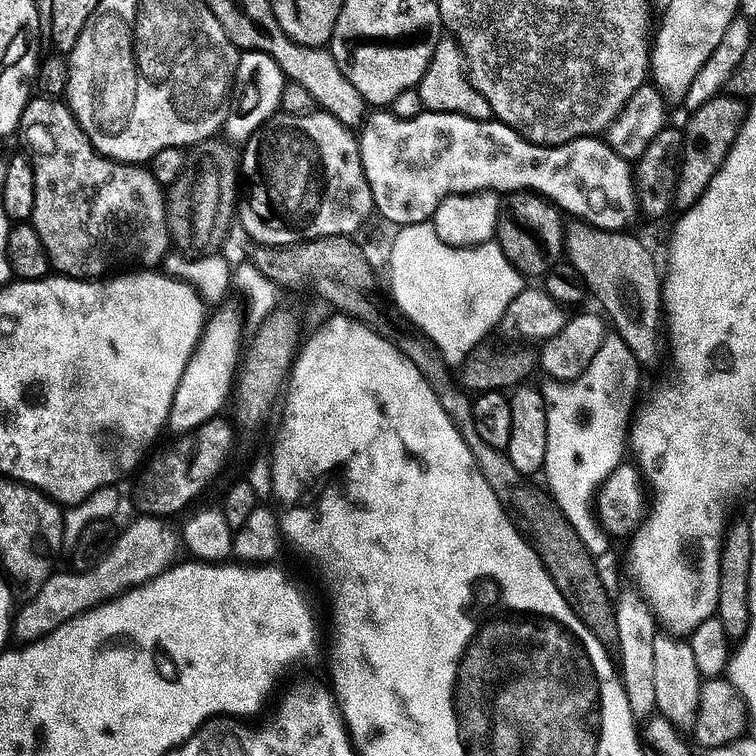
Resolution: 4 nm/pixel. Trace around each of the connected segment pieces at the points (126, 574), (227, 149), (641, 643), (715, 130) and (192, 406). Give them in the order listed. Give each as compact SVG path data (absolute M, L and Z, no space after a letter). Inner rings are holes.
M145 515L144 520L136 520L128 529L121 531L116 537L116 544L97 562L95 568L88 572L75 570L57 571L49 578L41 592L28 603L25 603L14 616L14 636L21 645L32 644L36 640L46 638L58 630L66 622L76 616L116 600L125 592L140 588L158 578L177 563L176 555L182 552L182 540L171 528L171 523L155 516Z
M213 138L204 141L199 145L200 152L190 164L190 171L186 170L180 176L178 182L174 182L171 188L167 189L166 199L168 201L168 229L172 232L172 242L177 253L183 253L187 257L205 257L221 251L224 239L232 228L232 220L238 216L238 196L236 200L236 183L239 185L242 180L242 172L238 167L238 156L234 153L233 145L220 138Z
M639 595L624 596L615 601L618 620L618 632L621 635L618 653L618 675L624 681L626 698L630 698L630 710L637 721L644 722L657 715L655 671L654 671L654 642L658 635L658 621L652 615L652 609L644 603Z
M721 94L687 117L689 119L688 128L683 129L684 161L680 163L680 177L676 183L674 208L677 213L689 212L706 194L706 190L710 190L710 182L714 182L718 170L722 170L722 166L742 130L748 110L749 105L745 101Z
M230 305L219 307L215 311L217 313L207 319L199 346L187 364L178 390L175 391L167 427L169 433L174 433L174 436L188 435L200 429L206 422L217 419L233 395L244 350L242 342L246 322L243 315L238 315L237 310Z

